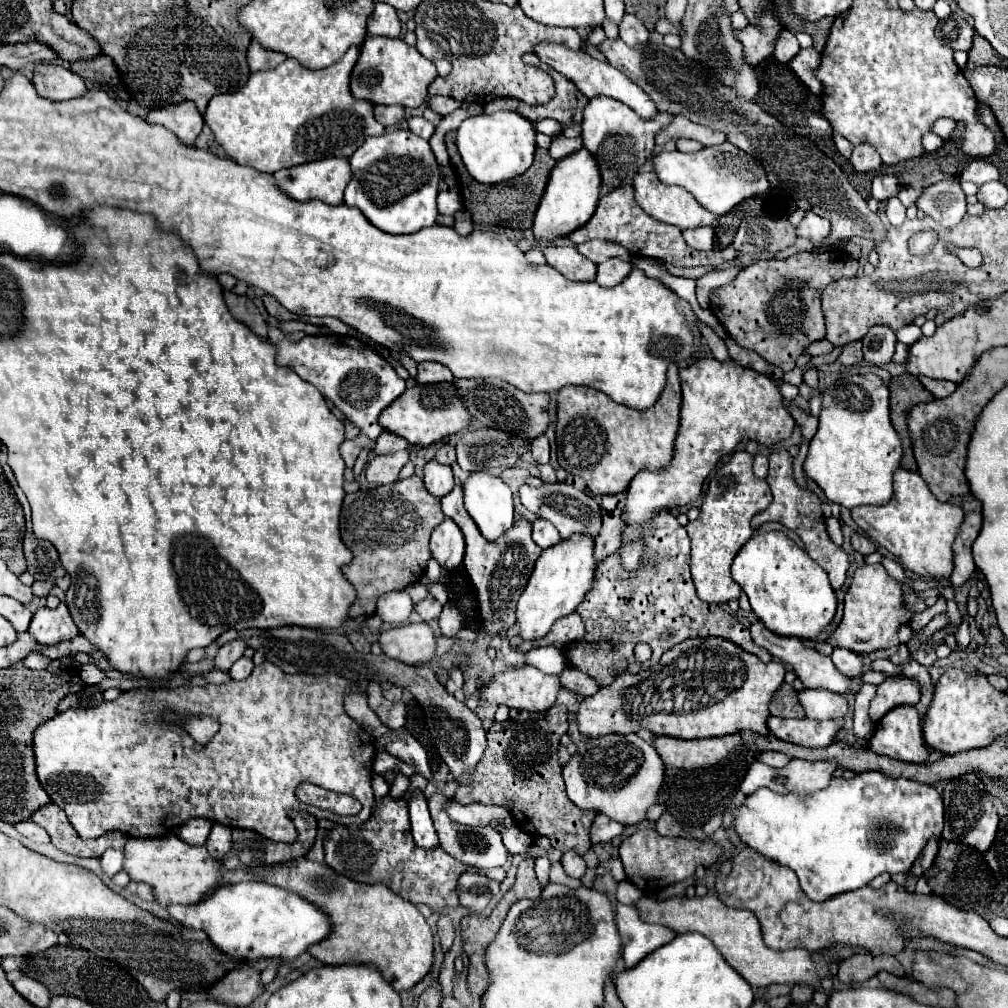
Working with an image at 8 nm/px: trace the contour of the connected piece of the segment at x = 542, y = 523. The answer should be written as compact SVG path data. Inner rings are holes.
M540 518L534 522L532 538L544 550L550 548L550 546L556 546L562 540L560 534L558 534L558 530L552 526L552 522L546 522L546 520L540 520Z

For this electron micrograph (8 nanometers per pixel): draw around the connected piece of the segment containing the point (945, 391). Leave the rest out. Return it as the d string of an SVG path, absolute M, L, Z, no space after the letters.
M918 376L918 380L936 396L936 398L946 398L956 390L954 382L946 382L946 380L932 380L926 376Z

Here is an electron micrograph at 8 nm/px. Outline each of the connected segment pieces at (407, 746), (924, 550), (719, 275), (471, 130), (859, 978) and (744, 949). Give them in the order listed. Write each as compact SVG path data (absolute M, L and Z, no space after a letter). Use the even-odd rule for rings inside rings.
M406 738L406 742L394 742L394 746L390 746L390 754L396 756L398 760L406 762L408 766L412 766L416 770L416 774L422 774L428 782L434 780L432 770L428 766L426 750L422 748L422 744L416 738Z
M896 470L892 500L886 506L858 506L852 510L852 518L872 540L894 554L904 568L918 576L950 578L954 568L952 542L964 520L964 512L960 506L936 500L918 472Z
M744 265L737 266L736 268L728 268L728 270L720 270L720 272L708 272L704 276L700 276L696 280L696 296L698 296L698 304L700 308L708 308L710 306L710 294L712 290L728 284L736 274L738 270L741 270L741 267L744 268Z
M514 112L470 116L456 130L454 142L468 174L480 184L498 184L524 174L530 168L536 150L532 122Z
M856 954L856 956L852 956L840 964L838 978L842 982L866 982L882 970L892 972L896 976L906 976L902 964L894 956L888 956L888 954L882 954L882 956Z
M706 894L704 898L672 898L666 902L656 902L652 898L642 896L638 902L634 902L634 906L640 918L646 922L668 926L676 934L700 932L708 936L722 952L726 962L754 988L764 988L770 984L808 984L814 988L820 982L818 970L810 960L808 950L770 950L762 942L758 918L750 910L736 910L724 906L716 894Z

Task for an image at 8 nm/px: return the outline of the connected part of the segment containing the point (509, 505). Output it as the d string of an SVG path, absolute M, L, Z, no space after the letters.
M472 472L464 482L464 506L480 532L494 540L512 526L514 502L508 484L490 472Z

